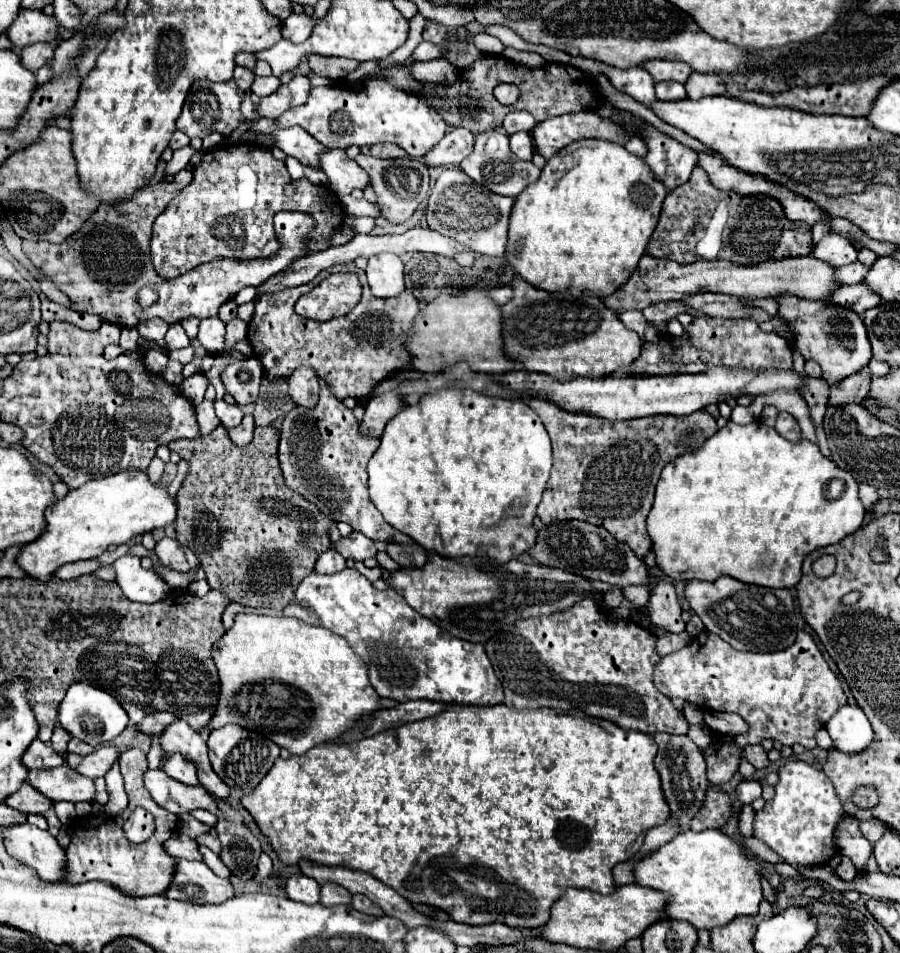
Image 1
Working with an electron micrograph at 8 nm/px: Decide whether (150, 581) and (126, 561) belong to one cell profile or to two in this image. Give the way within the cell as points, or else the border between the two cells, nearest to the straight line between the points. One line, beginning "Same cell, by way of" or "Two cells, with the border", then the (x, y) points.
Same cell, by way of (135, 573)

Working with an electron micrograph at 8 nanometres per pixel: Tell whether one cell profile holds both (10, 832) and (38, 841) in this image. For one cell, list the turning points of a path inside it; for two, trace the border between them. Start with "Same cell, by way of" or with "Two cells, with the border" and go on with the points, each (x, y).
Same cell, by way of (25, 835)

